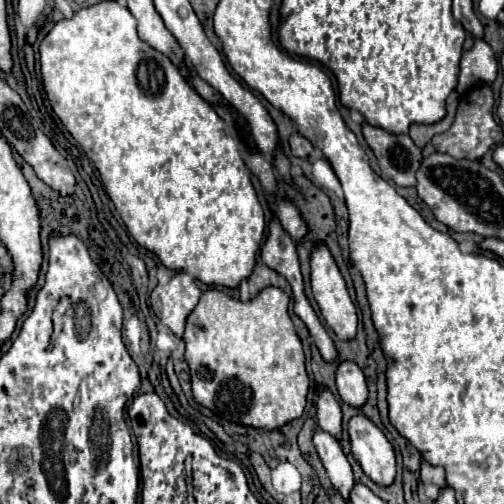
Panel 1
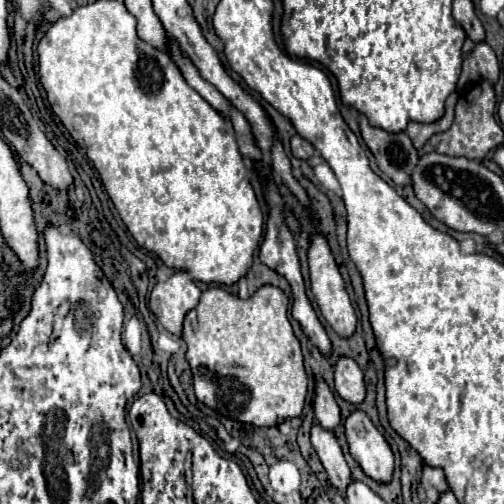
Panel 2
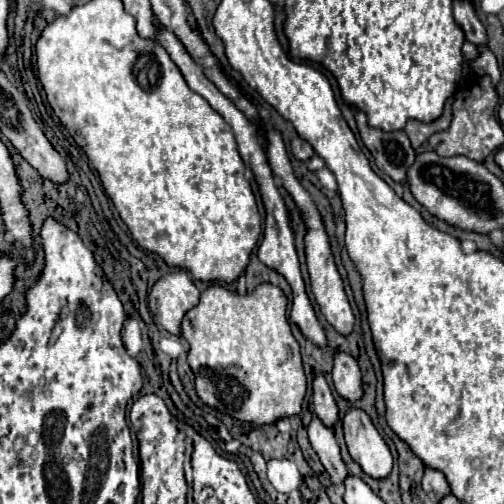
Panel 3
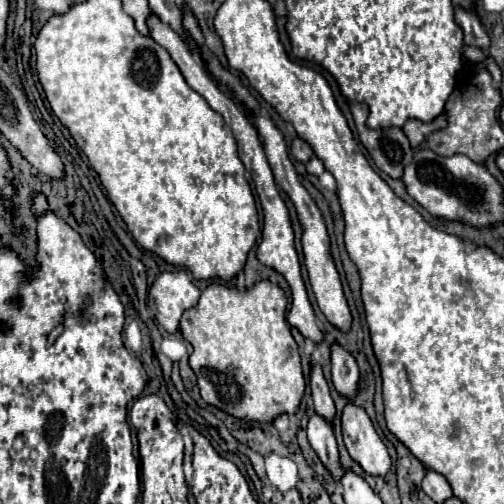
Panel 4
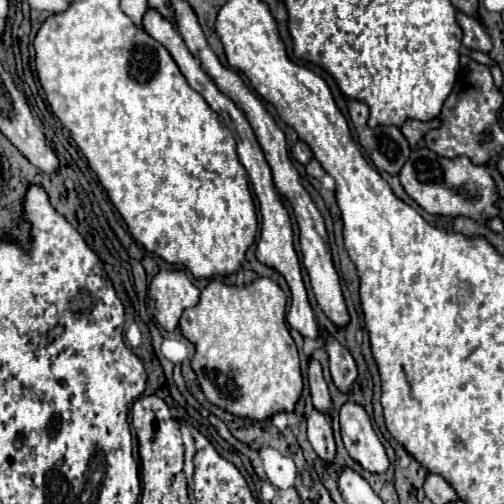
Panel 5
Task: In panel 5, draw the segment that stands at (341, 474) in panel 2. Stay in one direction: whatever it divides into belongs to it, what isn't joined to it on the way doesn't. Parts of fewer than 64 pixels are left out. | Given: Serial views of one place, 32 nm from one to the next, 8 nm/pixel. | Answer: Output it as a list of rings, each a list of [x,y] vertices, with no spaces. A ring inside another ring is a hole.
[[[312,408],[306,414],[306,422],[308,422],[308,440],[310,440],[312,448],[316,450],[316,454],[322,460],[332,460],[336,454],[336,444],[334,444],[332,426],[330,426],[328,416],[324,412],[318,412]]]

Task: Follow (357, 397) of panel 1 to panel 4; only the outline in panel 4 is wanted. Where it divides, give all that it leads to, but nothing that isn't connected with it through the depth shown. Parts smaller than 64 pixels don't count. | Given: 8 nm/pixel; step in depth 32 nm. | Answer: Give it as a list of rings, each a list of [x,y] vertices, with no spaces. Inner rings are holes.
[[[340,344],[330,346],[330,360],[332,360],[332,384],[334,388],[352,398],[358,388],[358,366],[352,354],[342,348]]]

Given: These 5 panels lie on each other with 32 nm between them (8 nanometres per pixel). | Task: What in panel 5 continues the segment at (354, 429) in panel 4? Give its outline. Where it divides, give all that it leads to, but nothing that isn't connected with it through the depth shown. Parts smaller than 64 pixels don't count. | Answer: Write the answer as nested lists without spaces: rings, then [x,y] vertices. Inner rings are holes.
[[[346,402],[340,408],[340,430],[348,454],[368,472],[386,472],[390,462],[380,444],[366,410],[360,404]]]

